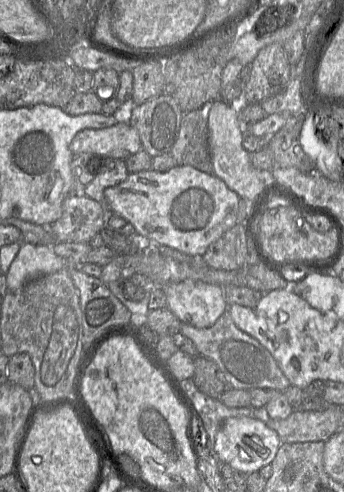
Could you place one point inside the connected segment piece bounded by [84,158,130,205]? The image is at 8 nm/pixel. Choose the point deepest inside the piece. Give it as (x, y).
(113, 171)

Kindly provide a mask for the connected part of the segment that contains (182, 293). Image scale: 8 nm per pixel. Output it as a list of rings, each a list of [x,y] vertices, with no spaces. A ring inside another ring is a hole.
[[[202,281],[165,284],[167,308],[182,323],[206,328],[215,324],[227,311],[223,287]]]

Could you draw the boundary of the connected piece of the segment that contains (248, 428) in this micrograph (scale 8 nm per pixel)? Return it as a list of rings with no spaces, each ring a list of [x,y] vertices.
[[[247,416],[230,417],[224,420],[216,433],[214,450],[218,458],[233,469],[245,473],[259,471],[271,464],[281,445],[279,435],[259,419]]]

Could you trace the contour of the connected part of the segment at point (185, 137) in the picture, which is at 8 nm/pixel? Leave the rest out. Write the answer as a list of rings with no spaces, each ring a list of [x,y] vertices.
[[[208,101],[200,108],[183,114],[178,137],[170,150],[177,165],[189,165],[203,172],[213,173],[208,148],[208,115],[213,102]]]

